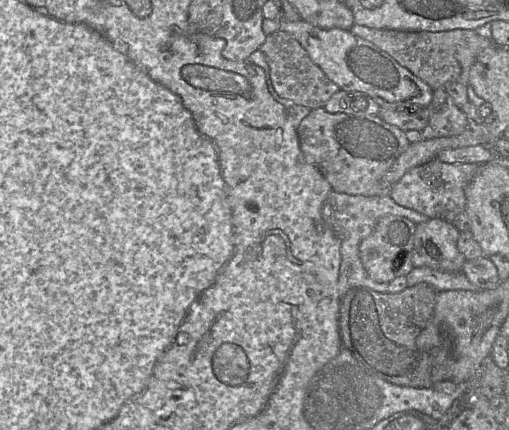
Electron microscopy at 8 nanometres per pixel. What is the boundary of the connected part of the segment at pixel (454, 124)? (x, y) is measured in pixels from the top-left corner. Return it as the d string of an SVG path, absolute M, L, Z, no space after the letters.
M444 88L433 91L432 101L427 110L429 121L421 130L423 139L455 136L468 128L466 115L453 102Z

